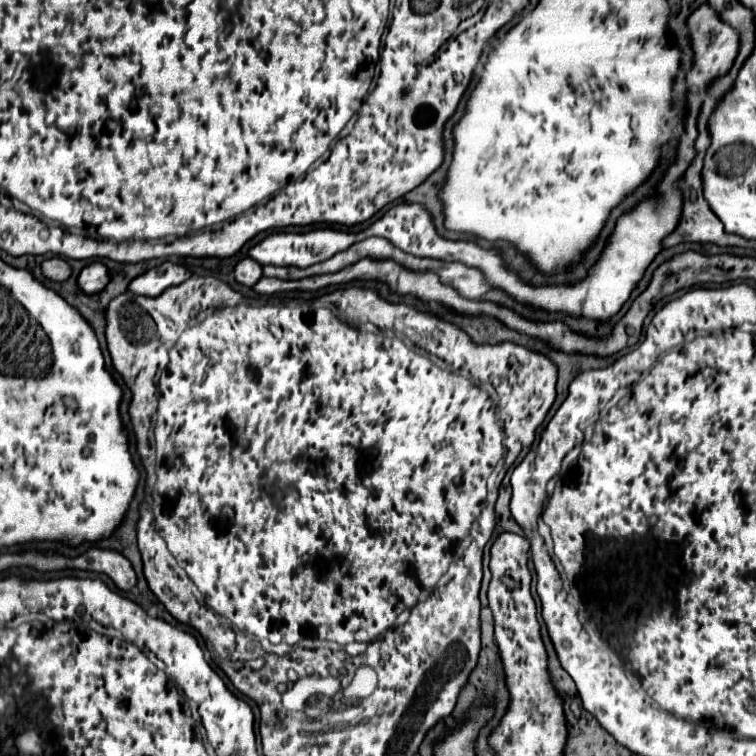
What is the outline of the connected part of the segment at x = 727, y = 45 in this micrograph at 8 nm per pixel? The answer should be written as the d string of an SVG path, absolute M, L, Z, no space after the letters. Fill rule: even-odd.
M703 4L699 6L687 20L689 26L689 34L691 34L691 42L693 42L693 52L695 52L695 64L687 76L687 116L685 116L685 130L693 130L693 142L697 138L697 116L701 112L701 106L705 102L707 96L707 88L709 84L719 78L729 74L737 54L739 54L739 34L735 28L731 28L729 24L725 24L719 14L715 12L715 8L711 8L711 4Z

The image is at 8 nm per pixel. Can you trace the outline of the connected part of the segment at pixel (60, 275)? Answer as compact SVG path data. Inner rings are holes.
M57 256L45 260L41 268L43 268L43 274L55 282L65 282L71 276L71 266L63 258L57 258Z

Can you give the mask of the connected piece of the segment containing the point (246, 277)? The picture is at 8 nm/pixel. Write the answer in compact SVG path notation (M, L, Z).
M243 258L237 266L235 266L235 278L237 282L253 288L259 278L263 276L263 266L259 262L255 262L253 258Z

